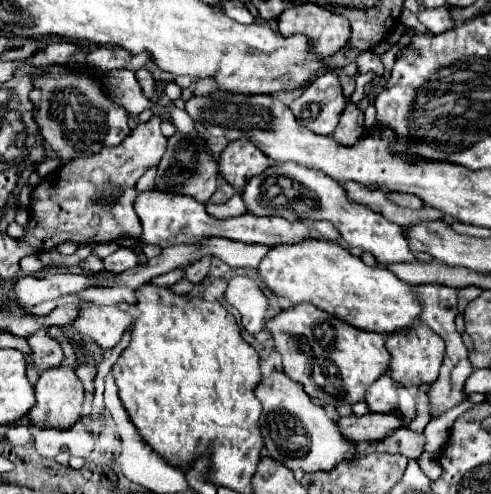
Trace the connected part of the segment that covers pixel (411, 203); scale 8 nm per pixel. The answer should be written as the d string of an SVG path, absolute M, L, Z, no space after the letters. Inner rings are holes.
M387 192L387 196L389 196L389 200L393 200L395 204L399 204L403 208L421 208L423 206L423 202L417 196L411 196L411 194L401 194L401 192L393 194L393 192Z

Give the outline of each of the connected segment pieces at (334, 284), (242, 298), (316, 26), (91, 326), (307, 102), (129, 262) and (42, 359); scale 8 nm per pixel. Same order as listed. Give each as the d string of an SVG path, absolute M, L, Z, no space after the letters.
M303 240L301 244L273 246L261 260L259 274L269 290L289 302L311 302L331 316L367 332L409 332L421 314L421 302L409 284L401 282L387 268L363 264L361 258L329 240Z
M247 276L229 278L225 300L239 310L241 326L249 334L257 334L263 330L263 322L267 318L267 298L255 280Z
M309 2L287 8L277 24L281 36L307 34L321 58L333 56L351 38L351 24L343 16Z
M91 306L83 308L83 314L73 322L73 330L81 336L93 338L101 350L111 350L131 326L131 314L119 310L117 306Z
M327 72L317 78L289 108L301 126L315 134L331 136L345 110L345 96L337 76Z
M119 248L117 252L113 252L111 256L107 256L103 260L103 270L105 272L113 272L113 274L121 274L125 270L131 270L137 266L137 258L139 254L131 248Z
M45 328L33 332L27 336L29 346L33 348L33 360L37 364L37 368L45 370L45 368L53 368L53 366L61 366L63 360L63 350L57 338L53 338Z

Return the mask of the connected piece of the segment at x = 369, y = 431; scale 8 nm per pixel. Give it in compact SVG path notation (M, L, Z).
M395 408L389 414L365 414L339 418L339 428L353 442L379 442L387 438L393 430L403 426L403 418Z

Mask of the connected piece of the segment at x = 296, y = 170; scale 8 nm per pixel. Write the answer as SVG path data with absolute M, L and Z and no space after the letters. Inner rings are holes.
M273 162L265 172L253 176L243 188L243 202L255 216L281 216L285 220L329 220L341 232L343 240L375 254L379 264L411 262L413 254L403 236L403 230L373 212L365 204L351 202L345 188L325 172L305 168L295 162Z

